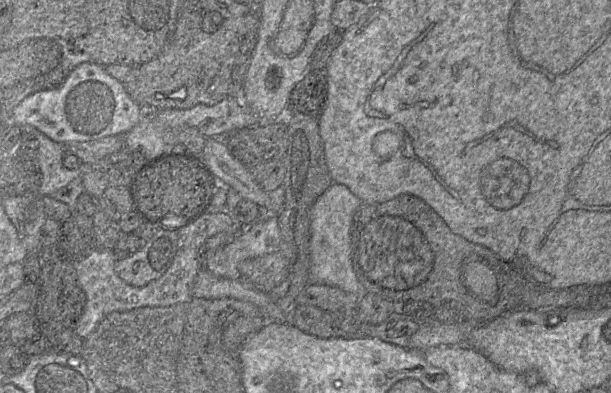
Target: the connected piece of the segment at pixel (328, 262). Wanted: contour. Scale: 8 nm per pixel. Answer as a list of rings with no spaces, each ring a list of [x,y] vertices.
[[[332,183],[320,195],[310,211],[309,281],[311,284],[325,284],[345,292],[363,294],[351,261],[351,226],[361,200],[344,185]]]

